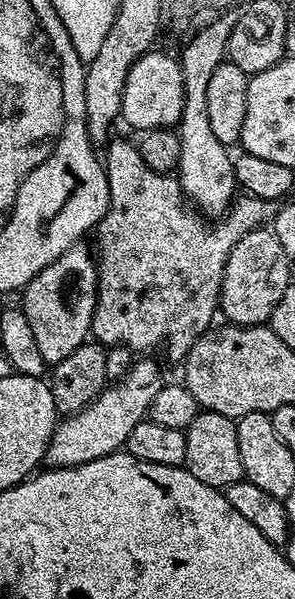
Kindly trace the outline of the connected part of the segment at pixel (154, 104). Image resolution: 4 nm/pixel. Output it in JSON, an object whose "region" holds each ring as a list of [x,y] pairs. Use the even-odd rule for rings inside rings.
{"region":[[[151,51],[145,53],[128,71],[128,79],[124,83],[124,103],[122,104],[123,122],[127,121],[137,131],[148,129],[168,129],[177,126],[180,115],[184,111],[184,75],[182,74],[182,63],[177,56],[169,57],[166,53]]]}

